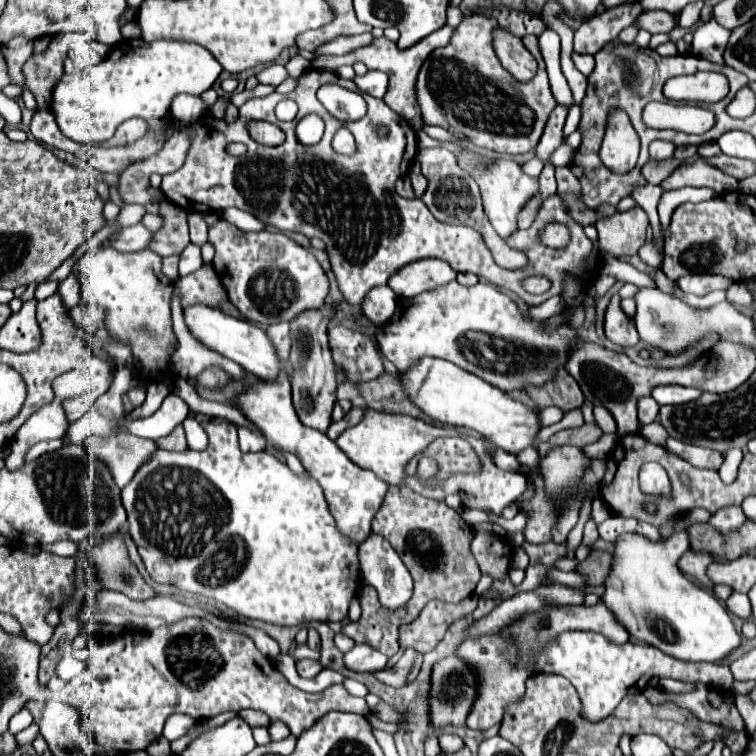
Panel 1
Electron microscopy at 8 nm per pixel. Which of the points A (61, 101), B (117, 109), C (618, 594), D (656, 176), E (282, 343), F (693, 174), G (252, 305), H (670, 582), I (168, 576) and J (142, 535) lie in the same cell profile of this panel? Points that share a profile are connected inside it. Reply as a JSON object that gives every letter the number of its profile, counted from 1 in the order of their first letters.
{"A":1,"B":1,"C":2,"D":3,"E":4,"F":5,"G":6,"H":2,"I":7,"J":7}

